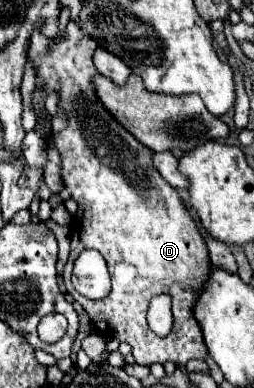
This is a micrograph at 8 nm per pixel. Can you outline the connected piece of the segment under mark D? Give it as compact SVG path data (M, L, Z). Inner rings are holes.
M71 21L67 25L67 35L59 39L51 51L47 51L49 43L49 37L35 31L29 57L33 59L39 79L47 83L45 93L37 87L33 95L37 119L45 111L45 95L53 89L59 89L61 107L67 111L69 119L67 129L53 136L63 159L63 183L78 205L73 216L75 220L72 220L71 253L63 271L67 291L89 313L97 333L131 345L131 353L139 365L165 361L185 365L189 359L205 359L207 347L201 327L193 317L193 307L211 273L211 259L203 235L177 189L165 183L157 173L151 149L145 149L129 131L117 125L117 121L101 109L97 97L93 97L89 79L97 73L93 65L97 41ZM143 177L151 177L151 183ZM89 247L105 257L113 281L111 295L99 301L85 299L71 283L73 261ZM161 293L167 293L173 301L173 327L165 339L157 337L147 325L149 299Z

